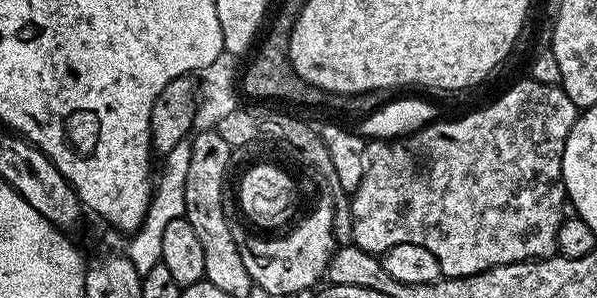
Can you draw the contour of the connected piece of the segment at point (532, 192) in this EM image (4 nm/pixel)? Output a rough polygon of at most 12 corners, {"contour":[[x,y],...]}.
{"contour":[[560,85],[377,140],[352,245],[446,278],[551,258]]}

